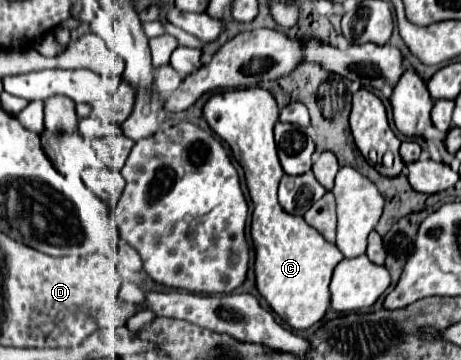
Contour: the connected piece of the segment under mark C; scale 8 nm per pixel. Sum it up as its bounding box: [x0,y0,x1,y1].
[204,88,344,330]

